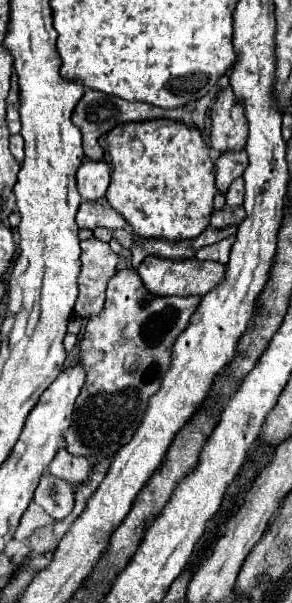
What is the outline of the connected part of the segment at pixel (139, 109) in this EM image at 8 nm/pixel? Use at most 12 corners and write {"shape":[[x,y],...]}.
{"shape":[[86,90],[72,112],[84,154],[102,160],[100,136],[124,122],[180,120],[160,110]]}

